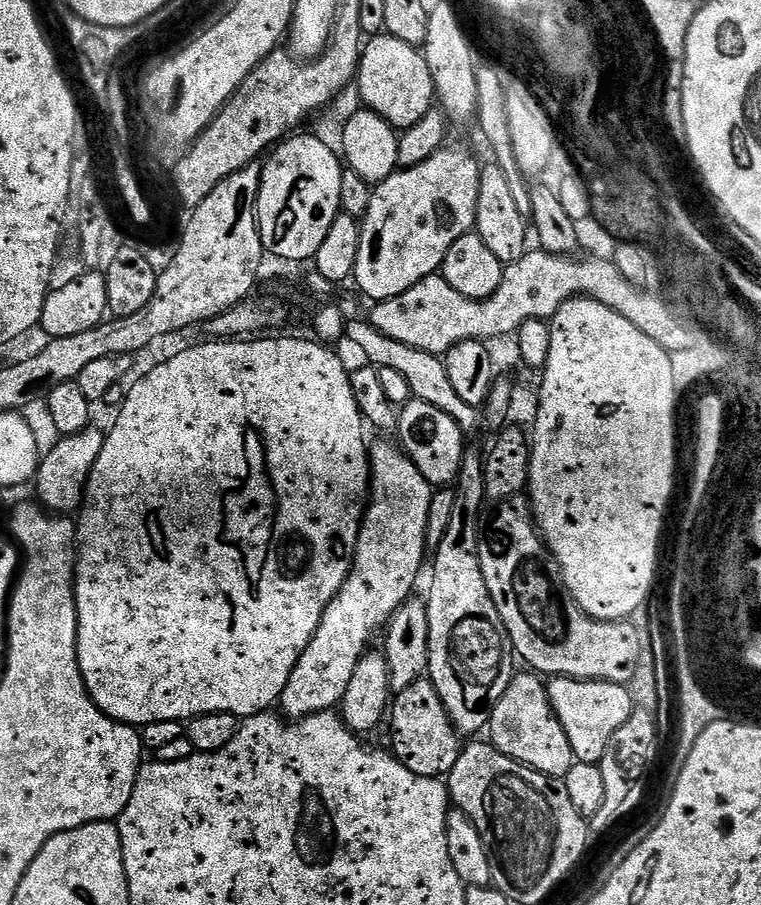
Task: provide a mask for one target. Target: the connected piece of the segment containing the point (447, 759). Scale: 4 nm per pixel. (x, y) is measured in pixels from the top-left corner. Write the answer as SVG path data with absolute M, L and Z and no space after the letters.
M422 678L395 695L390 704L390 724L391 720L393 744L390 748L402 766L419 776L447 777L460 757L462 739L448 721L450 713L444 709L431 679Z

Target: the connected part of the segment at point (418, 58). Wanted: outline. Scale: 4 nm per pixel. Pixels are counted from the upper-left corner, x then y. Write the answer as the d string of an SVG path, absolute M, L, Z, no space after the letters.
M387 34L373 36L363 45L355 83L360 87L363 107L390 122L390 126L397 130L422 122L424 115L433 111L437 99L434 78L423 51L402 42L402 38Z

